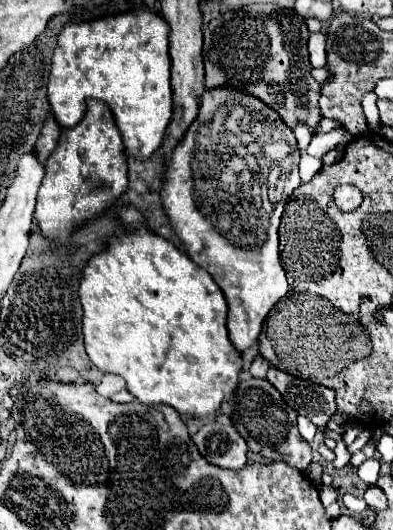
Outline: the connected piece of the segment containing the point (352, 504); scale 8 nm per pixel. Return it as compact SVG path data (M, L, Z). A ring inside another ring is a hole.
M346 494L342 496L342 502L346 504L346 508L352 513L363 512L368 506L363 498Z

